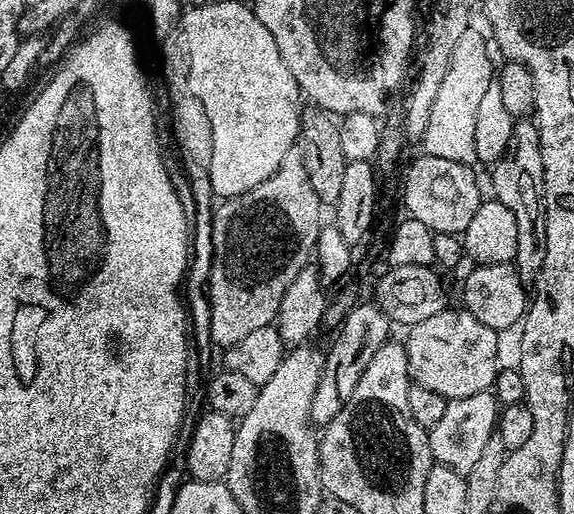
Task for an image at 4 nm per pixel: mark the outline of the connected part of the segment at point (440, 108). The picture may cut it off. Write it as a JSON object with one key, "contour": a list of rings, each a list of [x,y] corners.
{"contour":[[[475,27],[465,31],[463,41],[458,40],[457,51],[453,56],[455,69],[449,67],[449,73],[441,84],[421,140],[423,153],[437,155],[441,159],[453,159],[457,163],[466,165],[471,165],[475,161],[473,127],[477,124],[477,107],[481,103],[481,98],[485,96],[485,91],[489,91],[489,87],[493,84],[491,57],[487,54],[488,38],[484,37],[482,41],[471,41],[471,37],[475,37]]]}

